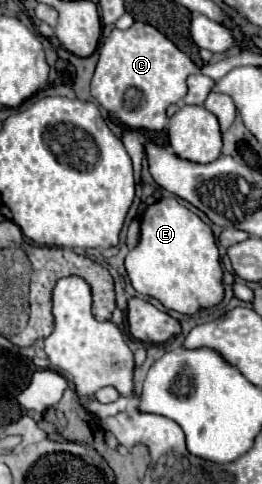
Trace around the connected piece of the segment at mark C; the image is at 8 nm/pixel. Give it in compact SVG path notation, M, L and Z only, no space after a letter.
M133 23L133 27L125 31L113 29L99 55L91 81L91 95L113 119L129 129L161 131L167 125L167 107L181 103L187 93L187 77L191 73L205 73L163 33L147 23Z

